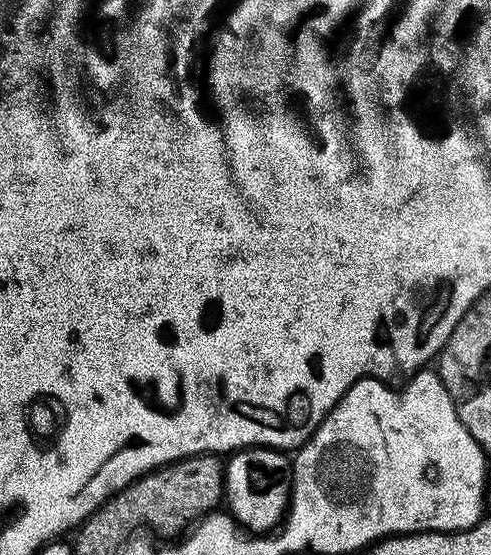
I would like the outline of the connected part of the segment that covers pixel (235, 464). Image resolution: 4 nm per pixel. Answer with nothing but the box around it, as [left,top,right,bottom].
[224,448,293,536]

